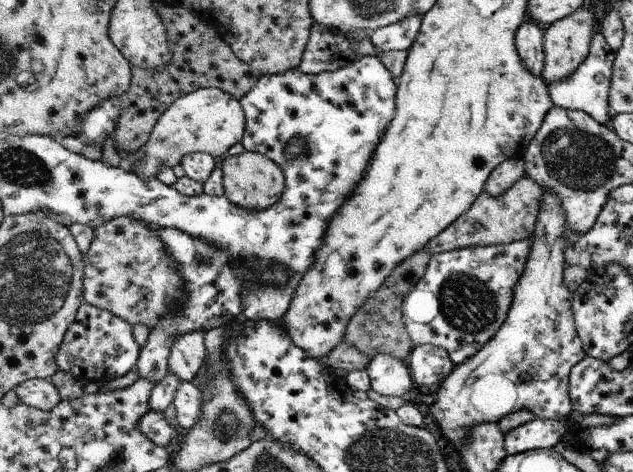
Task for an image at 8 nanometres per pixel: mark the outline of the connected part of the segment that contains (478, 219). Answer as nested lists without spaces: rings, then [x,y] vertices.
[[[523,175],[514,186],[500,196],[490,196],[483,190],[475,203],[459,216],[446,230],[435,236],[423,250],[430,254],[470,248],[470,246],[492,246],[510,244],[532,237],[537,220],[537,208],[545,188],[535,180]]]

